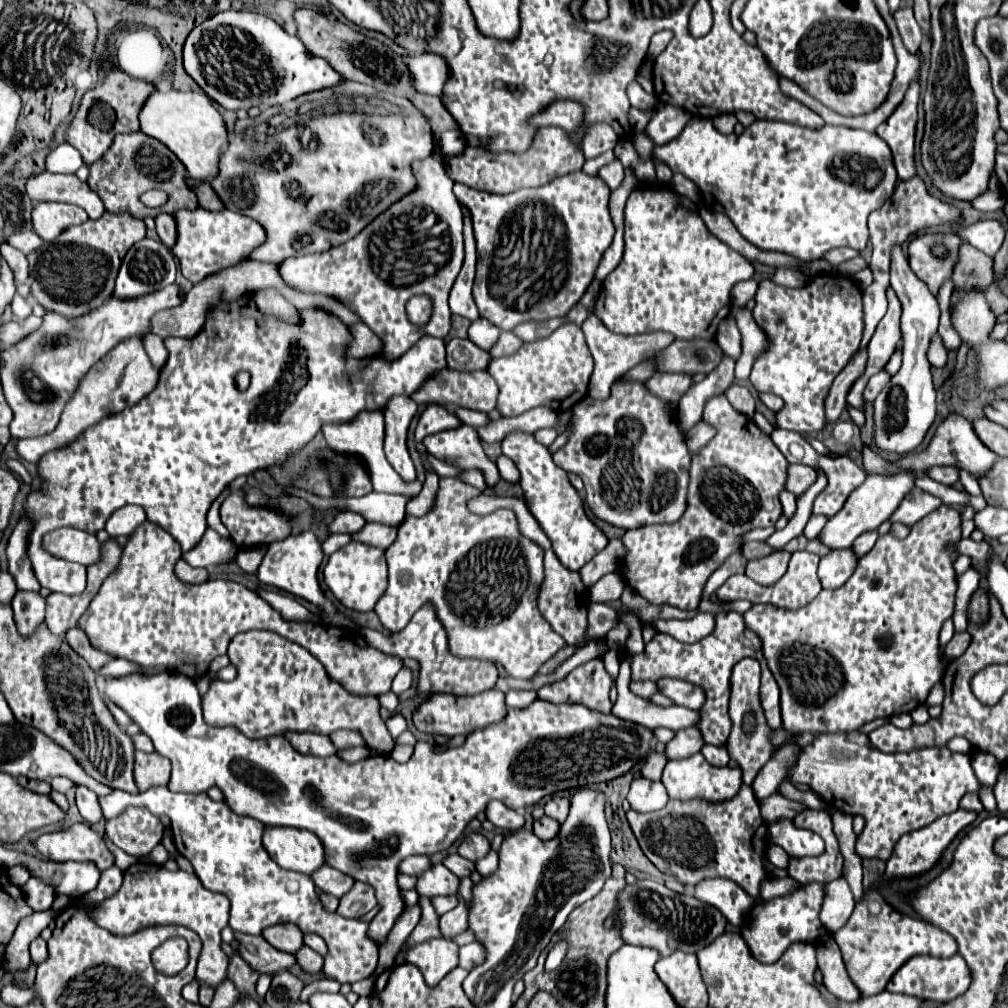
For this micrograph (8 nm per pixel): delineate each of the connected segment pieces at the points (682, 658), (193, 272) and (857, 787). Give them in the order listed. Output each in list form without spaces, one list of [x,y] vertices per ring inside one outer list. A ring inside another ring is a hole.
[[[722,612],[716,614],[716,628],[710,636],[702,638],[696,644],[682,644],[676,638],[668,634],[654,634],[654,638],[646,644],[644,652],[640,654],[624,654],[624,658],[630,658],[630,680],[660,680],[664,676],[688,680],[692,684],[700,684],[706,692],[706,704],[700,710],[702,720],[698,728],[704,734],[704,740],[714,746],[724,746],[730,734],[730,718],[728,718],[728,698],[730,698],[730,674],[732,668],[742,660],[742,658],[758,658],[760,650],[760,640],[756,638],[754,632],[750,632],[744,622],[742,614],[738,612]]]
[[[204,208],[180,210],[174,214],[178,222],[178,240],[172,248],[174,256],[180,260],[180,272],[192,284],[206,280],[208,276],[232,268],[248,258],[252,248],[264,244],[264,228],[248,216],[240,216],[230,210],[208,212]]]
[[[850,732],[850,734],[818,734],[814,744],[804,746],[798,754],[796,766],[790,770],[790,782],[808,784],[832,810],[846,812],[850,816],[860,814],[866,820],[862,834],[856,838],[856,854],[860,858],[880,858],[888,860],[900,836],[924,828],[932,824],[936,818],[956,812],[964,794],[980,792],[982,784],[976,778],[972,764],[968,762],[968,754],[950,752],[946,746],[942,748],[922,748],[914,752],[900,754],[884,754],[874,748],[866,734]]]

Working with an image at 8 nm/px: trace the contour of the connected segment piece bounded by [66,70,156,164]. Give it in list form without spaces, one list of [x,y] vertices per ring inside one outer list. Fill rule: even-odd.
[[[112,70],[106,76],[104,84],[100,84],[98,88],[84,94],[80,110],[76,112],[76,116],[74,116],[72,124],[70,124],[66,142],[72,144],[74,148],[78,148],[82,152],[84,160],[88,164],[92,164],[94,160],[98,160],[112,146],[112,140],[118,134],[130,134],[130,132],[140,130],[140,120],[138,120],[140,108],[142,108],[144,100],[148,100],[148,96],[154,90],[156,90],[154,84],[136,80],[136,78],[128,76],[122,70]],[[106,112],[110,112],[110,114],[106,114]],[[98,116],[100,116],[100,120],[98,120]]]

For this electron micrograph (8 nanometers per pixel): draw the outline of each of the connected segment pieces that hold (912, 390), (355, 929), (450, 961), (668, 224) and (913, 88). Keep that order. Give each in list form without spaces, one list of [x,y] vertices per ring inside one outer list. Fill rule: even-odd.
[[[902,248],[892,250],[892,266],[890,266],[890,286],[894,288],[900,304],[902,304],[902,346],[904,358],[902,368],[894,374],[894,378],[884,386],[884,390],[874,400],[874,420],[876,420],[876,446],[884,452],[910,452],[922,440],[926,430],[932,426],[936,416],[936,390],[932,384],[930,364],[926,358],[928,344],[932,336],[938,332],[940,308],[930,288],[910,270],[908,258]]]
[[[154,786],[138,794],[112,790],[112,794],[100,798],[100,806],[108,820],[120,816],[120,812],[130,806],[148,808],[156,818],[168,816],[174,844],[178,852],[192,862],[204,888],[228,896],[232,904],[230,928],[234,932],[258,936],[276,922],[294,922],[302,932],[316,932],[326,940],[328,956],[324,958],[322,972],[328,978],[334,978],[340,984],[352,984],[368,978],[376,970],[378,946],[366,936],[368,922],[348,920],[336,912],[328,914],[318,900],[310,876],[284,870],[268,856],[262,844],[266,826],[260,824],[260,820],[238,816],[228,810],[228,804],[214,802],[208,794],[176,794],[166,786]]]
[[[444,938],[426,940],[408,950],[406,962],[420,968],[428,986],[436,986],[448,972],[452,972],[452,968],[458,966],[458,944]]]
[[[642,184],[630,194],[624,216],[624,258],[602,282],[596,316],[614,334],[646,334],[662,330],[684,340],[714,340],[718,324],[730,314],[730,290],[736,282],[752,278],[752,262],[710,234],[706,224],[700,220],[700,214],[680,204],[680,194],[674,192],[672,186],[652,188]]]
[[[920,74],[910,84],[904,100],[892,112],[892,116],[876,128],[876,134],[890,146],[894,156],[894,166],[900,180],[910,180],[916,176],[914,164],[914,140],[918,122],[918,102],[920,102]]]

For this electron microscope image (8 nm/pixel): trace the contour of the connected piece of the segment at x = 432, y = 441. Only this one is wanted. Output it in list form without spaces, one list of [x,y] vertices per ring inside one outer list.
[[[462,424],[454,430],[444,430],[444,432],[426,436],[422,440],[422,444],[426,446],[426,450],[430,454],[444,458],[444,460],[450,460],[464,470],[480,468],[486,476],[488,486],[494,486],[500,478],[496,464],[490,462],[488,456],[484,454],[478,432],[472,426]]]

